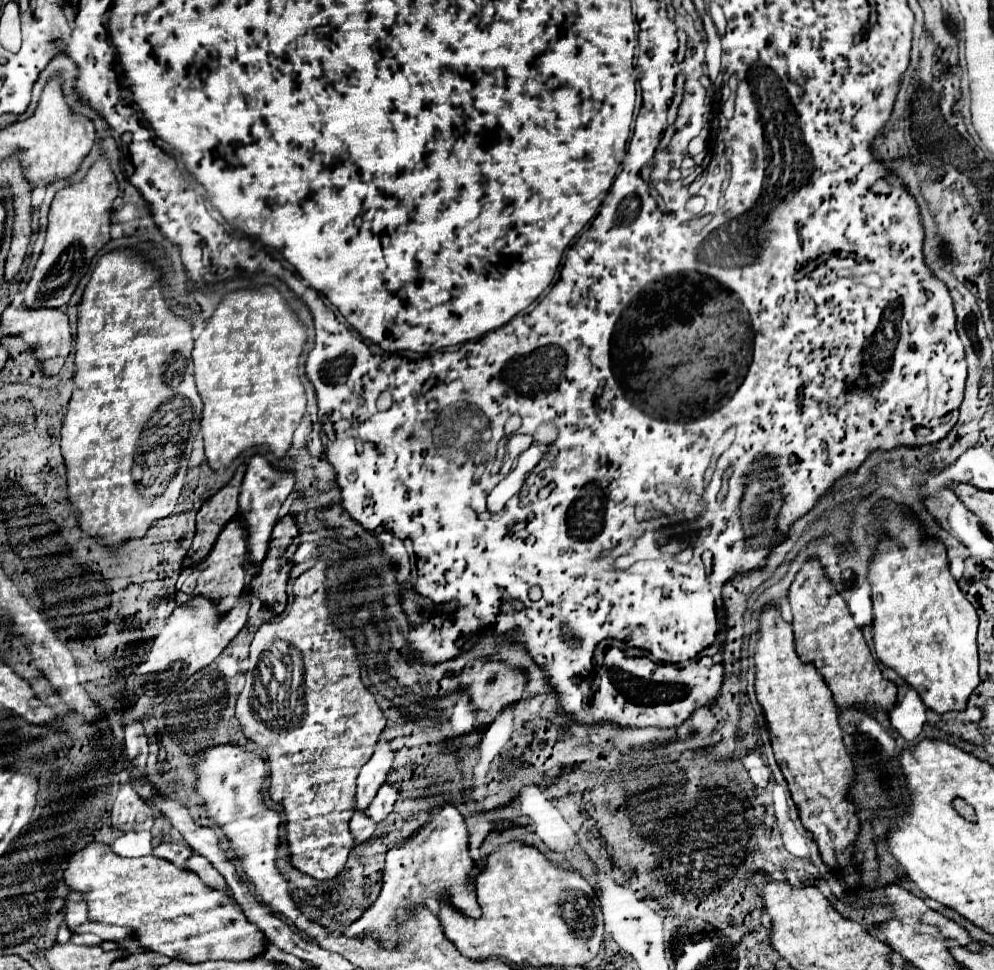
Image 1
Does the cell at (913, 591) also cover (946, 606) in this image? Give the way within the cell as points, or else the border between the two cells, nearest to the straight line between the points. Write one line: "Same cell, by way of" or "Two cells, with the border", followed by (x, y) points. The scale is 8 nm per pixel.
Same cell, by way of (931, 598)

